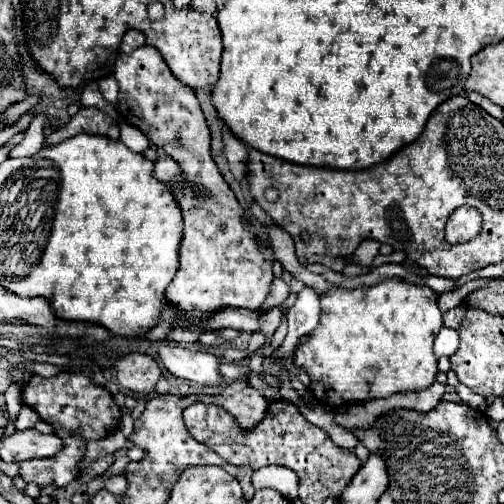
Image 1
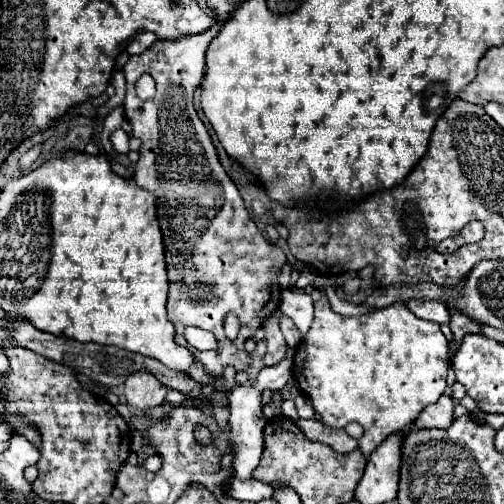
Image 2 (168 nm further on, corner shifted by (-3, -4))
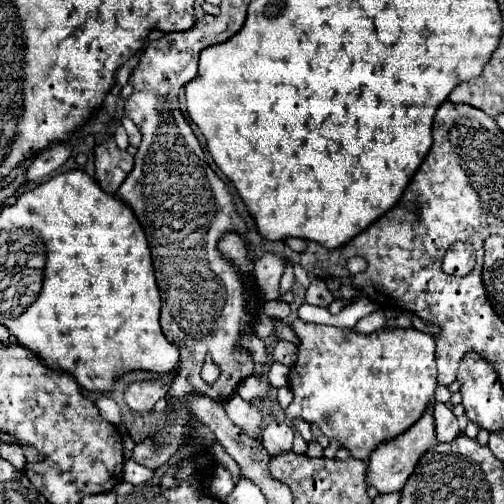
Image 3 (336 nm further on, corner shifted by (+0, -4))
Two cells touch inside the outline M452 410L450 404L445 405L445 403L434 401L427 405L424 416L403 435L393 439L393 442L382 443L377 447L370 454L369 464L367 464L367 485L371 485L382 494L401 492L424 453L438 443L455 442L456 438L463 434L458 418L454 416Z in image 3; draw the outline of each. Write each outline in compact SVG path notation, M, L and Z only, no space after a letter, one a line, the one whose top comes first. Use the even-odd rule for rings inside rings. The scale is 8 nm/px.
M433 402L434 420L436 425L437 441L439 443L455 442L463 432L460 430L458 418L454 416L450 404Z
M431 403L427 405L424 416L403 435L393 439L393 442L382 443L370 454L369 464L367 464L367 485L371 485L382 494L401 492L424 453L427 453L438 443L434 407Z

